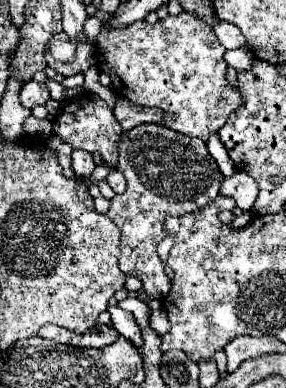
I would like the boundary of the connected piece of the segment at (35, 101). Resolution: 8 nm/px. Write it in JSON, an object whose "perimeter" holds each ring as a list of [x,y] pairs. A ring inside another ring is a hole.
{"perimeter":[[[31,81],[21,87],[19,99],[21,99],[23,107],[33,109],[35,105],[45,105],[49,101],[49,89],[37,81]]]}

